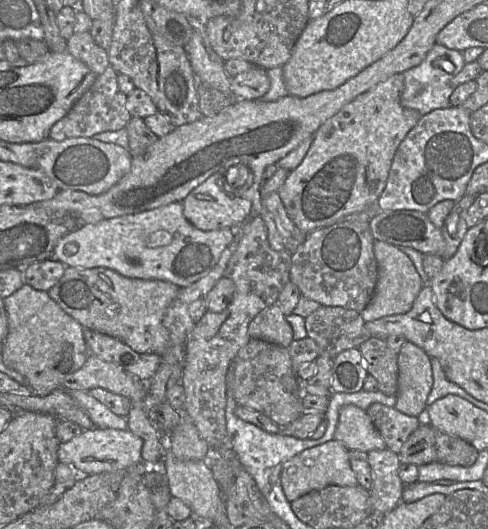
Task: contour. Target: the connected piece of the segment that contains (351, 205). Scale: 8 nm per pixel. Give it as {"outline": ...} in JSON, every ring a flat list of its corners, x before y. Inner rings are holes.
{"outline":[[393,74,347,103,316,131,304,159,277,191,301,231,309,234,376,206,398,146,422,116,401,104,403,87,403,74]]}

